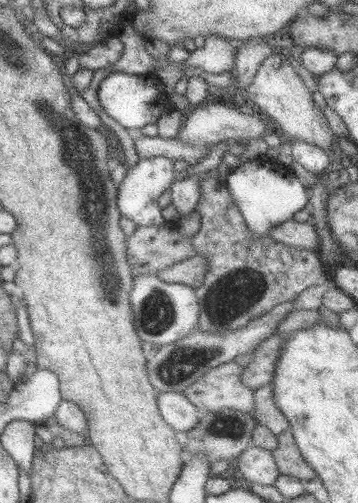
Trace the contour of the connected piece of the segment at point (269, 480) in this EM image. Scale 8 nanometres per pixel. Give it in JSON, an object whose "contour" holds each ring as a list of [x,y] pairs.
{"contour":[[[249,446],[237,459],[238,469],[243,474],[246,482],[274,485],[277,477],[280,475],[271,450]]]}

